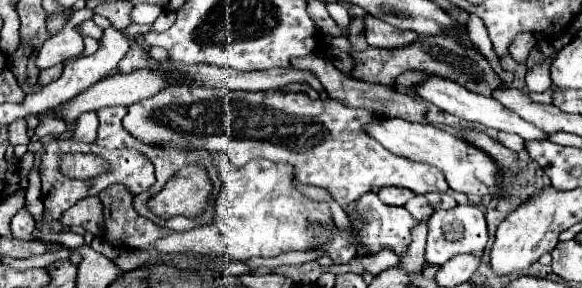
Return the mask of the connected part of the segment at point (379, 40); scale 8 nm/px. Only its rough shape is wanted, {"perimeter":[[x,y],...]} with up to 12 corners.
{"perimeter":[[366,17],[370,47],[400,49],[416,41],[416,33]]}

